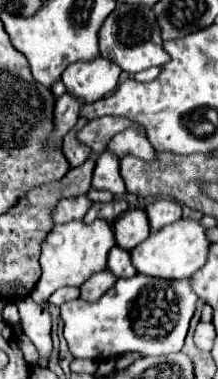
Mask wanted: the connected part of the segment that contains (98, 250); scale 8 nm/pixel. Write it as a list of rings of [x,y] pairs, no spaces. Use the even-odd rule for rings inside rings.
[[[96,218],[92,224],[86,224],[84,220],[72,220],[66,224],[56,224],[46,240],[42,242],[42,256],[40,256],[40,266],[42,266],[42,278],[36,284],[32,292],[32,300],[40,306],[48,302],[48,298],[62,286],[82,286],[90,274],[100,272],[106,268],[108,262],[108,252],[116,244],[114,240],[114,230],[108,220]]]

